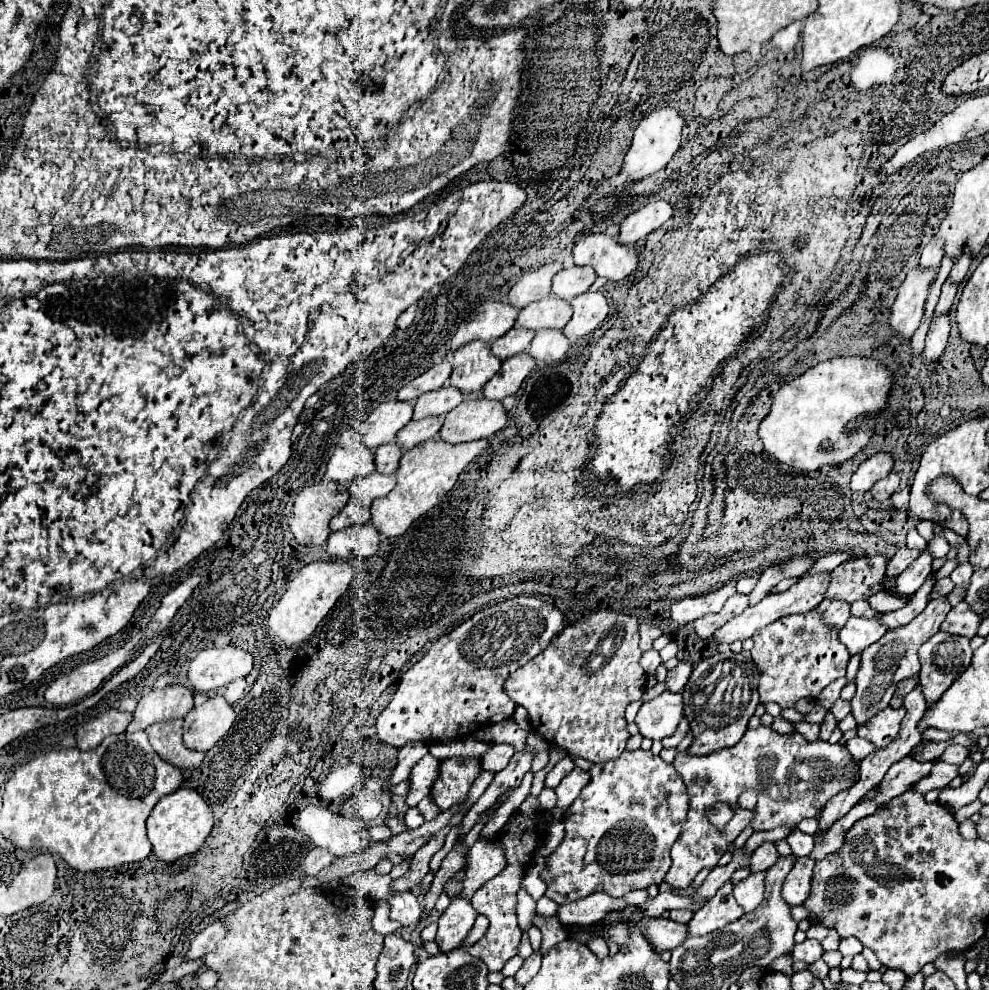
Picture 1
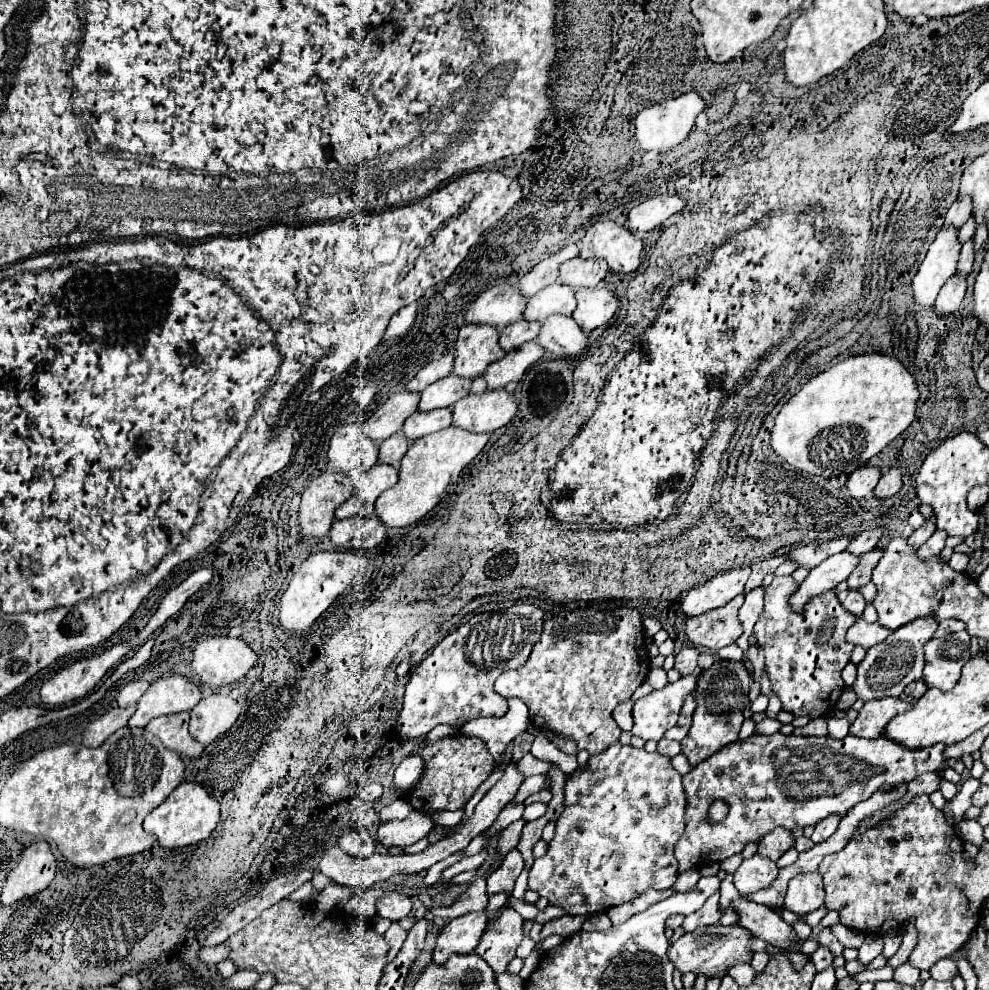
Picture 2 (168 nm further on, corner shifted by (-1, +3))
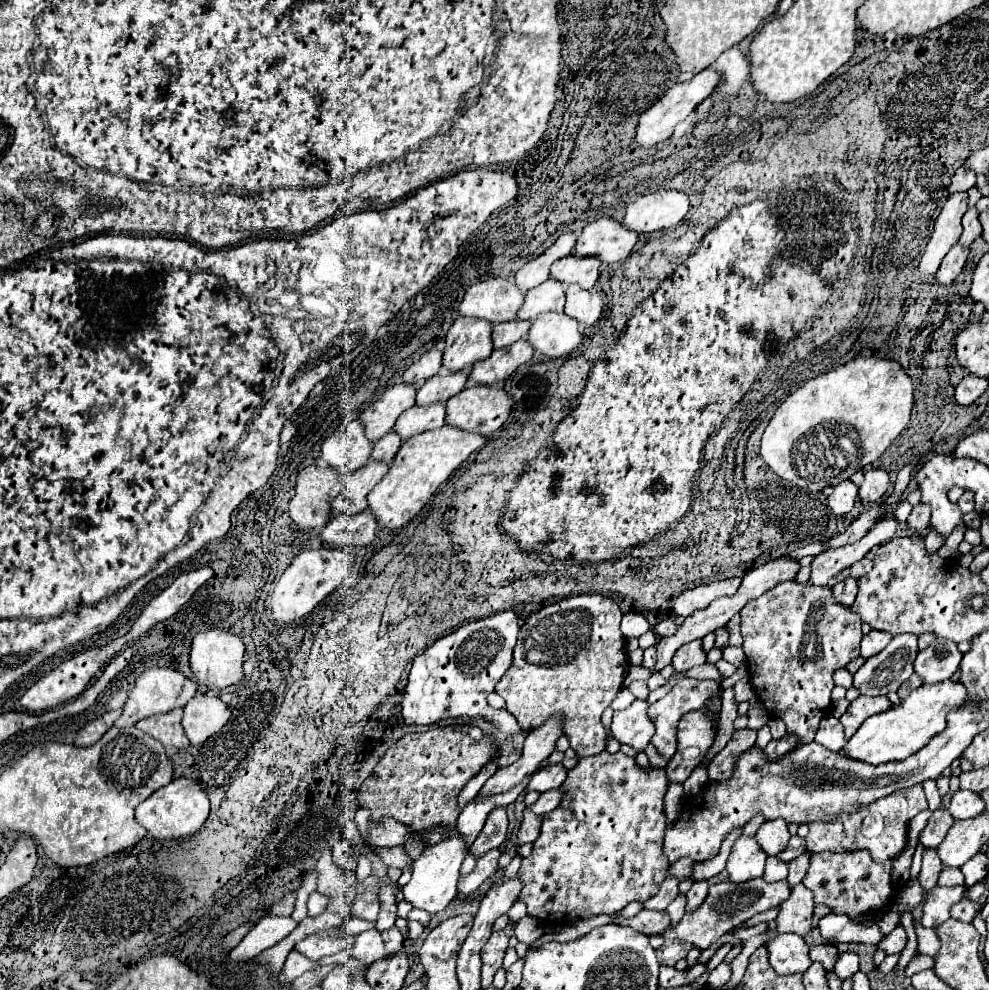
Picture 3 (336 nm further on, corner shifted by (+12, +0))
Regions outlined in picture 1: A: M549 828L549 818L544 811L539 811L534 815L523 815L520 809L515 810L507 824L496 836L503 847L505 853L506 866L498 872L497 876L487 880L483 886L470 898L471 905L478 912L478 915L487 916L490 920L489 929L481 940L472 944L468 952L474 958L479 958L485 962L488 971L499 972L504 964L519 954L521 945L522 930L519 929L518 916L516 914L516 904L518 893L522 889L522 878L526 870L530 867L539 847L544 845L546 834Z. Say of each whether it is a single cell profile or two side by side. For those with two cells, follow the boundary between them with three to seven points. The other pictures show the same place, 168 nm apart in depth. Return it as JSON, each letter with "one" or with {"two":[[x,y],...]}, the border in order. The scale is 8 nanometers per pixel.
{"A":"one"}

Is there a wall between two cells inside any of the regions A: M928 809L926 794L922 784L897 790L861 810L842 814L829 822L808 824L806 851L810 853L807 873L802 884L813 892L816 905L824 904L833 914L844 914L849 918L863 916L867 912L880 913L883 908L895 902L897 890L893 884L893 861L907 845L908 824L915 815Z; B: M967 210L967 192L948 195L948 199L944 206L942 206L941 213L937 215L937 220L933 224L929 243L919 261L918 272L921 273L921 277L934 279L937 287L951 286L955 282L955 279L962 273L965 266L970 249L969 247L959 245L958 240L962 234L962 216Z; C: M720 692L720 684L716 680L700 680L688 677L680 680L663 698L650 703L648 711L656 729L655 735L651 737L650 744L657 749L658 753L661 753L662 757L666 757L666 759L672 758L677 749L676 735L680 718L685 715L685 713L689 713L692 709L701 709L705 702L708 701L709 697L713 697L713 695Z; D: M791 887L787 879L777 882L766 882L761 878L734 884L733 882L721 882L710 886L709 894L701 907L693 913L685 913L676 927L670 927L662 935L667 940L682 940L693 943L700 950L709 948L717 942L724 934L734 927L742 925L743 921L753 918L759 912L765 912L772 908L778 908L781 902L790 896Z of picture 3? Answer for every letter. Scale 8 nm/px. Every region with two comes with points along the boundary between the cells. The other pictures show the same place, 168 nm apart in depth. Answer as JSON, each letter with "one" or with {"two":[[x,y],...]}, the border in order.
{"A":{"two":[[810,855],[820,851],[843,852],[861,848],[875,861],[894,857]]},"B":{"two":[[957,243],[942,258],[934,273],[934,278]]},"C":"one","D":"one"}

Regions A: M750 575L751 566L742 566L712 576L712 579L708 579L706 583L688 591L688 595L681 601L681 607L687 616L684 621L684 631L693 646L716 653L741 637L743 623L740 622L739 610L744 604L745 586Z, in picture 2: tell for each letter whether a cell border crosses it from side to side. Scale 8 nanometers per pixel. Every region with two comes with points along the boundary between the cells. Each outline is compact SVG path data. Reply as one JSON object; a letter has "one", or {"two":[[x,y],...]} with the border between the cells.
{"A":{"two":[[744,594],[740,593],[734,596],[722,606],[687,617]]}}

